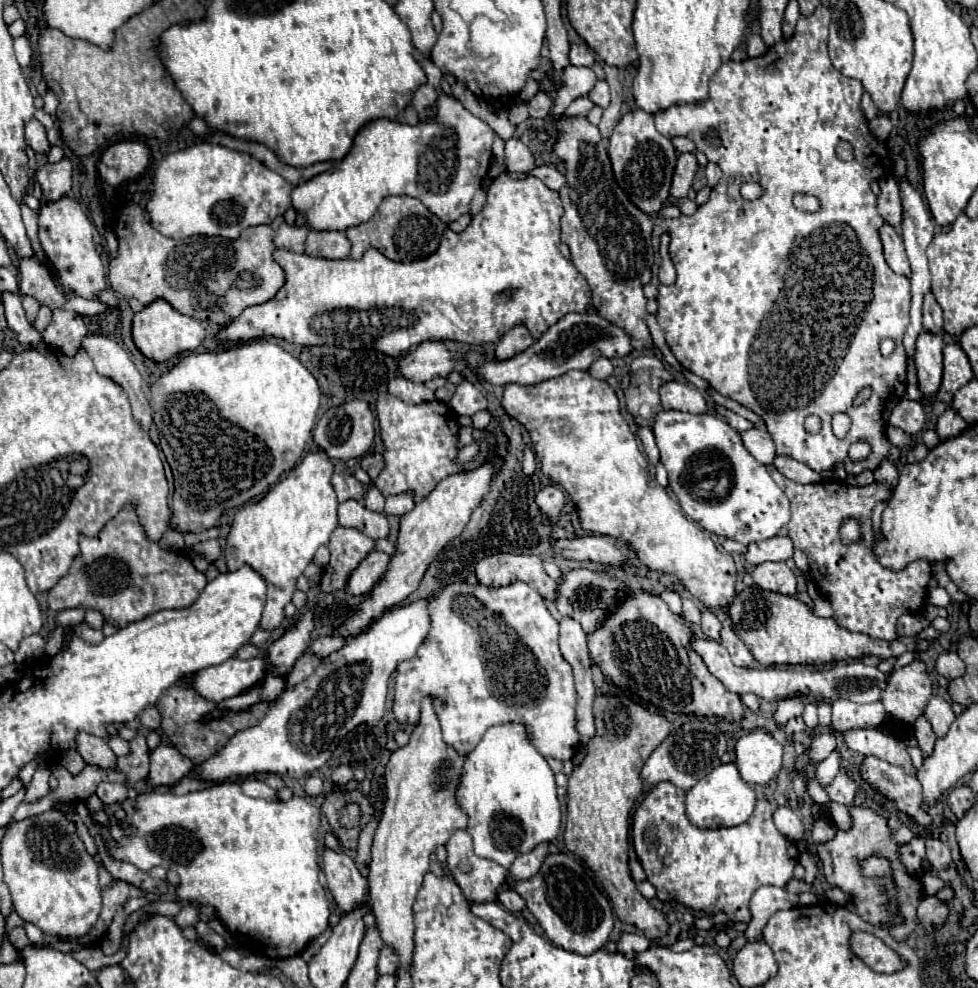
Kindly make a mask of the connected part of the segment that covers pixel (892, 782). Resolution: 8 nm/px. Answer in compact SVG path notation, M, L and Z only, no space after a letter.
M866 757L860 771L862 777L880 789L888 799L894 799L902 813L910 815L924 827L932 827L932 817L922 803L922 785L916 777L906 775L900 767L878 757Z

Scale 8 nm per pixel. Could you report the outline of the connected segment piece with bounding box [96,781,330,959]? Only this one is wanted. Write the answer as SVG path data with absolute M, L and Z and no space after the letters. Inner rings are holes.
M228 781L186 795L150 791L136 799L104 805L104 811L110 815L110 825L96 825L110 857L128 861L142 871L146 871L146 865L168 865L180 877L180 887L176 889L178 897L212 905L218 911L218 919L230 929L244 951L268 959L300 955L306 945L326 929L330 903L318 881L320 859L314 839L320 811L306 797L292 797L290 801L254 799L244 795L238 783ZM120 807L126 811L128 827L120 827L120 821L114 817L114 811Z

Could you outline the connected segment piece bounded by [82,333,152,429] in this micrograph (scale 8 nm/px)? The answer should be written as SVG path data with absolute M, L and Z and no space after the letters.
M88 333L82 341L82 347L88 351L88 355L94 361L94 367L100 375L106 375L114 379L118 385L124 387L128 393L132 411L136 421L150 429L152 427L152 415L150 415L150 401L146 395L146 389L142 385L142 377L128 357L126 349L112 337L98 335L98 333Z

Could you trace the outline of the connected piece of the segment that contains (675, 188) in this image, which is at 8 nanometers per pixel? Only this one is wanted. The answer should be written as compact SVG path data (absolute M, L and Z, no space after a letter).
M680 153L678 155L674 177L672 177L672 195L676 199L686 197L686 193L688 193L688 189L692 185L696 169L698 169L698 163L696 163L694 153Z

